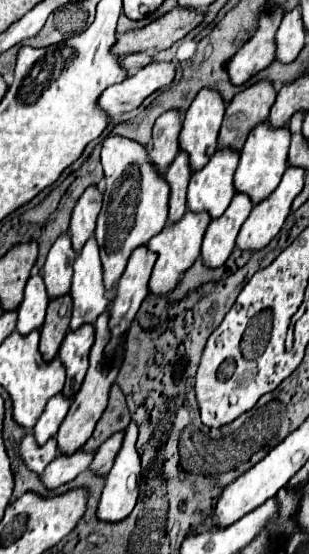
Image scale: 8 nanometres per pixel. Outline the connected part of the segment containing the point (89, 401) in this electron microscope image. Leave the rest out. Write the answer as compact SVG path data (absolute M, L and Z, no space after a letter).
M105 312L105 314L101 314L101 316L97 318L97 322L95 322L95 344L93 344L91 354L89 354L89 370L87 370L87 376L85 376L85 380L83 380L83 384L81 384L81 390L75 394L75 398L73 398L73 402L71 402L71 408L69 408L69 412L67 412L67 416L65 416L65 420L61 422L59 432L57 432L57 450L59 450L61 454L67 454L67 456L75 454L75 452L89 440L89 436L93 434L93 428L95 428L97 420L101 418L103 410L107 408L109 388L111 388L111 384L115 382L117 372L119 372L117 368L119 368L121 362L123 362L123 346L125 346L123 342L121 342L121 348L119 348L115 360L103 358L103 346L105 346L107 338L109 338L107 318L109 318L109 314Z

